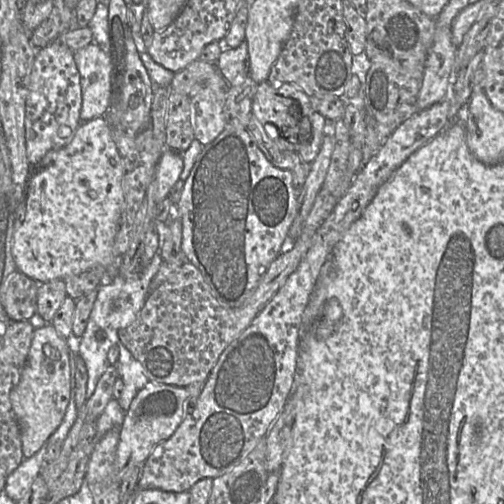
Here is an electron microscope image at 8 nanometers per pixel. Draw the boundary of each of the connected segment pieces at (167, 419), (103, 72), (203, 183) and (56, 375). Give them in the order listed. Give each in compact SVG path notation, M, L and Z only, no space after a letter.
M148 382L137 393L125 412L123 423L119 429L115 474L120 483L130 468L141 466L159 443L173 435L203 387L204 382L186 387Z
M95 42L73 53L81 76L80 119L84 122L104 116L111 98L111 58Z
M226 123L223 131L214 140L203 145L199 155L193 163L188 177L184 181L181 196L175 205L175 208L182 223L181 247L186 261L199 269L210 286L213 295L219 300L219 302L224 303L229 307L238 307L252 295L266 269L283 252L283 244L288 237L289 229L297 214L298 199L293 187L292 172L274 166L267 159L263 151L257 146L247 128L242 126L233 126Z
M47 324L34 329L27 361L18 385L11 391L13 411L21 431L22 452L25 458L41 449L61 424L71 398L70 348L65 338Z

